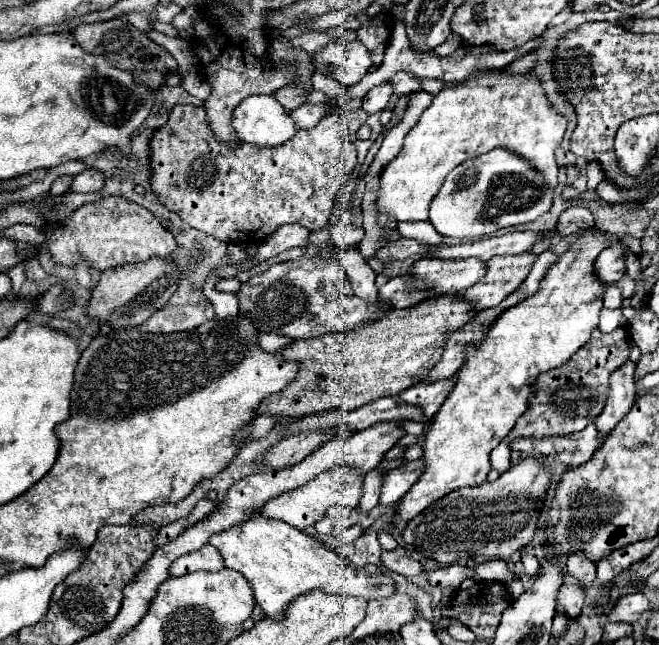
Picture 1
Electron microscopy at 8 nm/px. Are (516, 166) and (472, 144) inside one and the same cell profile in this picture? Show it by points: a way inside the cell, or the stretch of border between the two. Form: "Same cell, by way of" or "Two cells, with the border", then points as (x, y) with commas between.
Two cells, with the border (457, 167), (468, 160), (494, 150), (494, 148), (505, 148), (510, 152), (518, 153), (518, 156), (522, 156), (524, 160), (530, 161), (543, 175)

